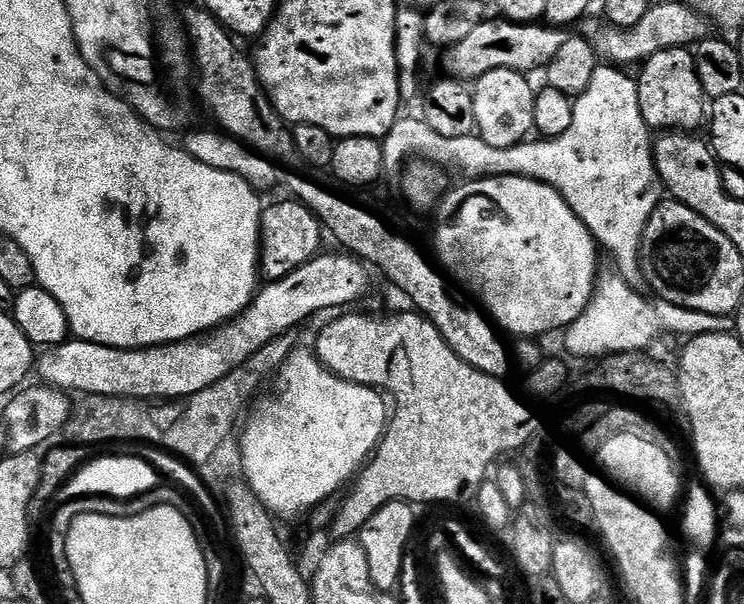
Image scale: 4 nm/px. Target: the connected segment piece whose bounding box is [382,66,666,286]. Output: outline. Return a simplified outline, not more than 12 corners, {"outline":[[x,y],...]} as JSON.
{"outline":[[596,67],[553,140],[442,138],[405,115],[385,169],[525,176],[578,214],[639,285],[666,189],[636,80]]}

